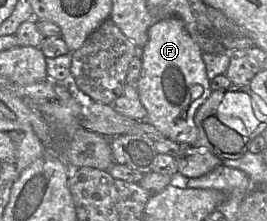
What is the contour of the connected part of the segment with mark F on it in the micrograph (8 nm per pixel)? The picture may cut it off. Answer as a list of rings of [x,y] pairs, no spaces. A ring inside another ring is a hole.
[[[177,17],[156,22],[149,28],[148,35],[148,42],[142,48],[142,75],[137,87],[147,110],[146,121],[166,138],[183,146],[194,146],[198,137],[194,116],[212,92],[203,51]]]

